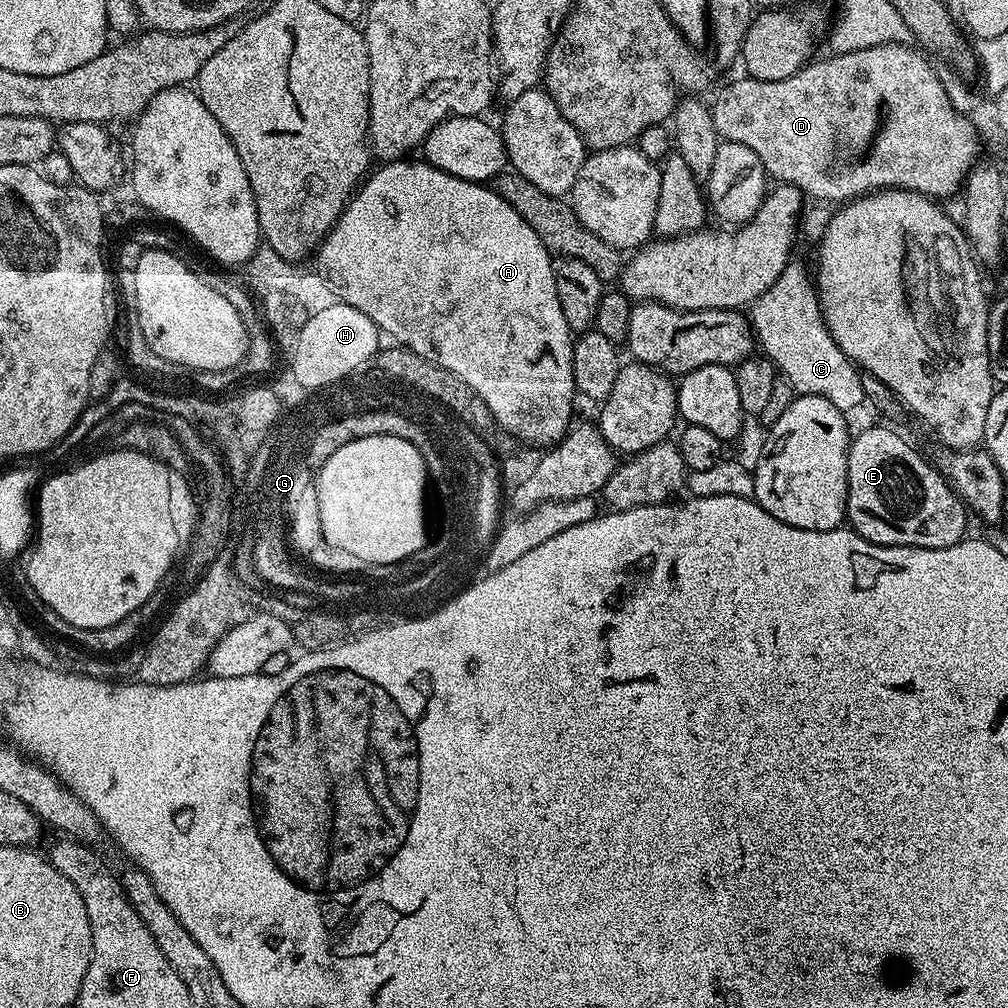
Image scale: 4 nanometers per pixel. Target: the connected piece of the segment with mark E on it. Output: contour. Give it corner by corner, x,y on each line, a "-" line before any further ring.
883,426
851,438
846,517
851,531
882,546
945,548
959,544
967,533
969,513
953,485
932,468
898,433

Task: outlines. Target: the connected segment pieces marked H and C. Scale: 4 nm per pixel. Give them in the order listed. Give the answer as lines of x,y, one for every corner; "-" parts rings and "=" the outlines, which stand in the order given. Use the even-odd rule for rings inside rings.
339,302
319,311
302,326
297,348
290,353
290,367
304,384
323,384
354,368
368,353
379,349
381,344
382,333
373,320
366,318
362,310
354,310
354,306
=
798,256
788,260
786,269
778,276
777,282
770,286
753,301
749,312
749,321
761,351
777,367
777,371
788,381
797,395
823,396
833,402
841,411
857,405
865,399
862,380
863,375
848,356
842,354
841,348
834,342
821,314
819,293
813,277
808,274
805,264

